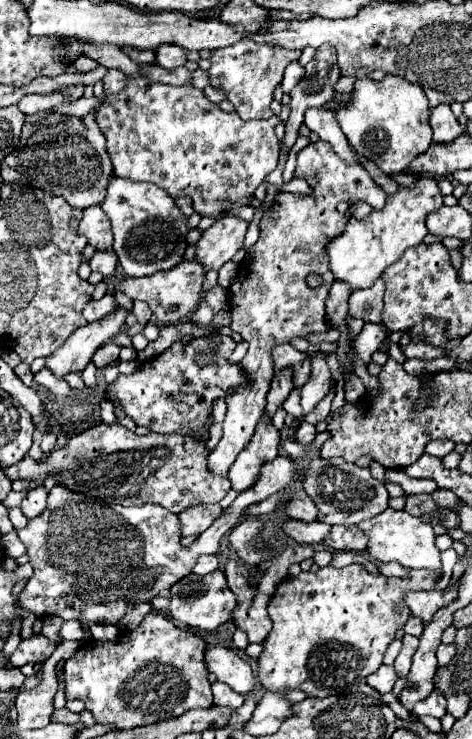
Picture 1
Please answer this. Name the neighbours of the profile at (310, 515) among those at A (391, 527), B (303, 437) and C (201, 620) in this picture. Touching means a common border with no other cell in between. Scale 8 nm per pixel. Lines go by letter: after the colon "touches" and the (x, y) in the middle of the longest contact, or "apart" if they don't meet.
A: apart
B: apart
C: apart

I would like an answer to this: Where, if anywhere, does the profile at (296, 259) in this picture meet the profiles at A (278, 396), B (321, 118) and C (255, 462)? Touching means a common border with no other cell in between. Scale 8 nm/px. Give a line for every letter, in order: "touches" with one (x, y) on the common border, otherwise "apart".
A: touches (266, 395)
B: touches (337, 152)
C: touches (244, 447)

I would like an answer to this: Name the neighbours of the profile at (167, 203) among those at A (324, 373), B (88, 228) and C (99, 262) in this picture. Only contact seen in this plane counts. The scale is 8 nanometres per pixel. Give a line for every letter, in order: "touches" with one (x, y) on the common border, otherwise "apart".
A: apart
B: touches (111, 226)
C: touches (116, 259)

